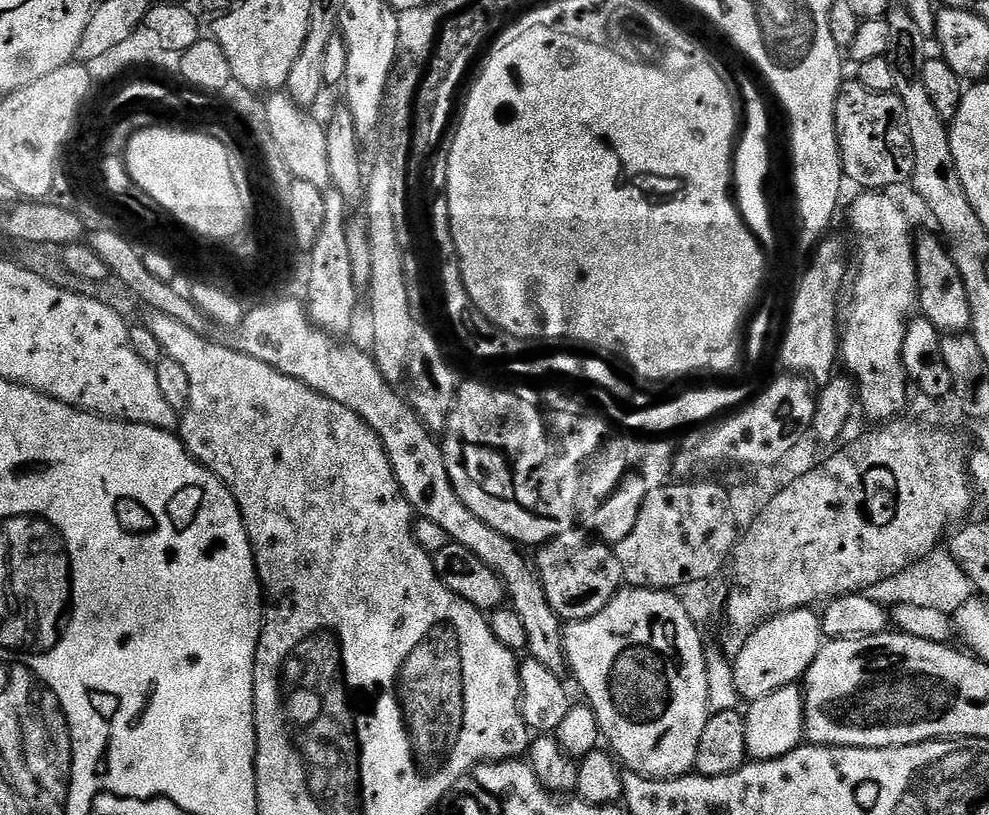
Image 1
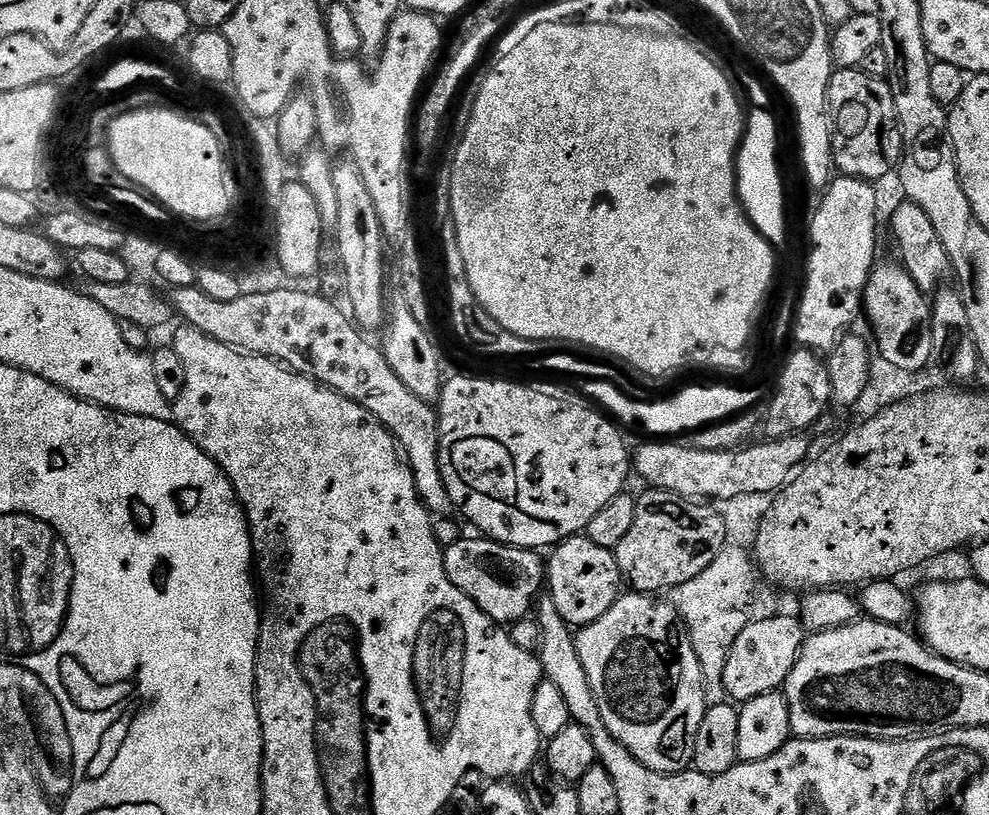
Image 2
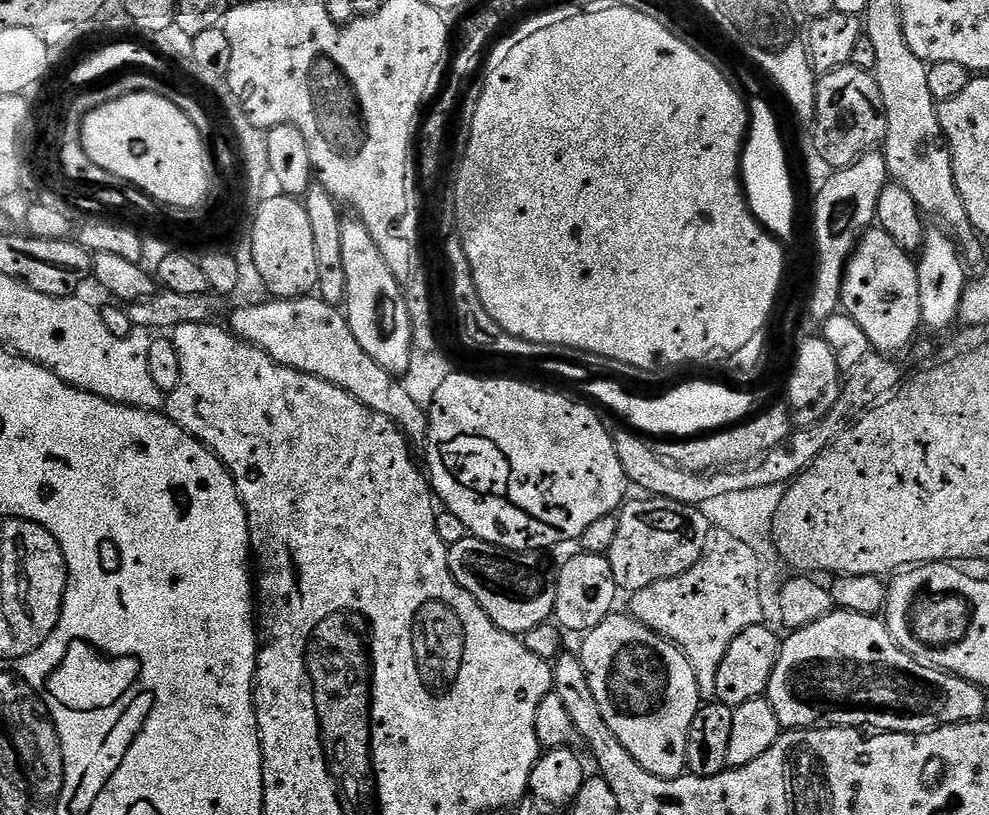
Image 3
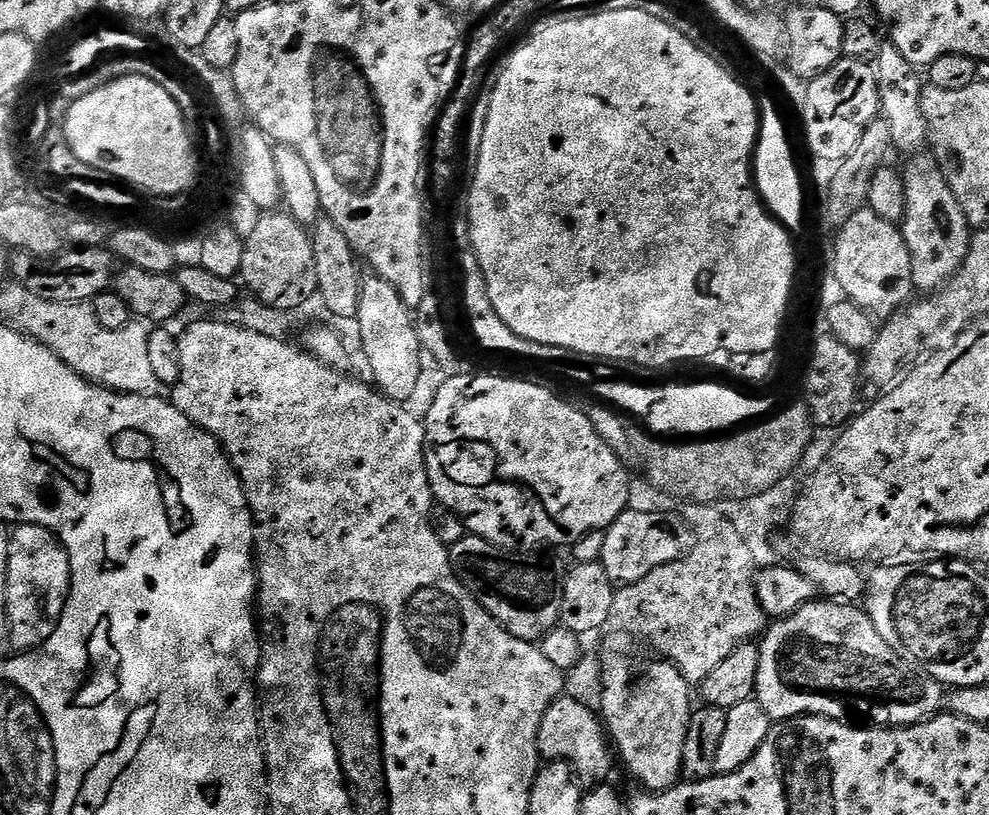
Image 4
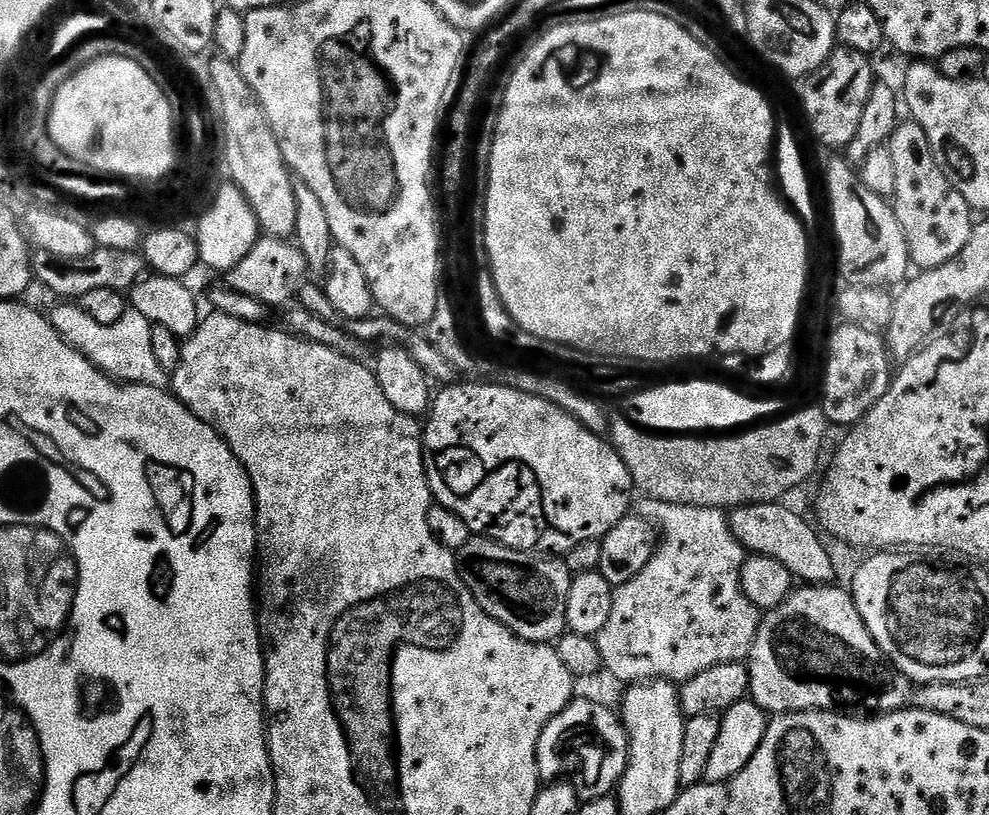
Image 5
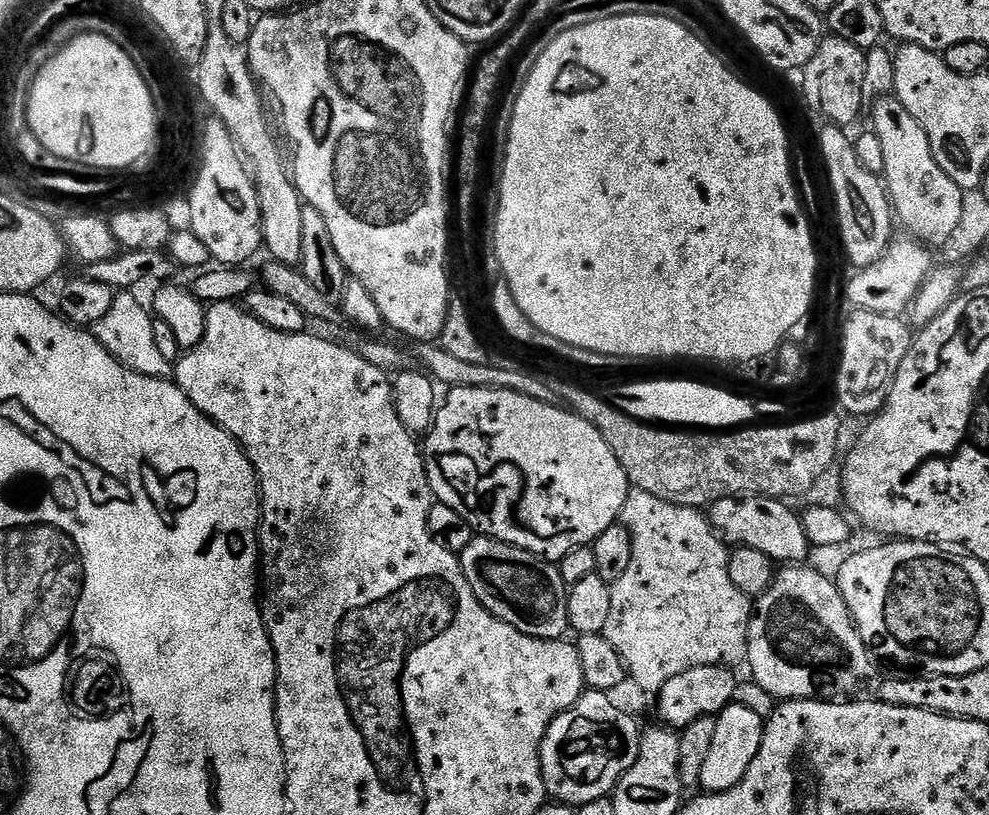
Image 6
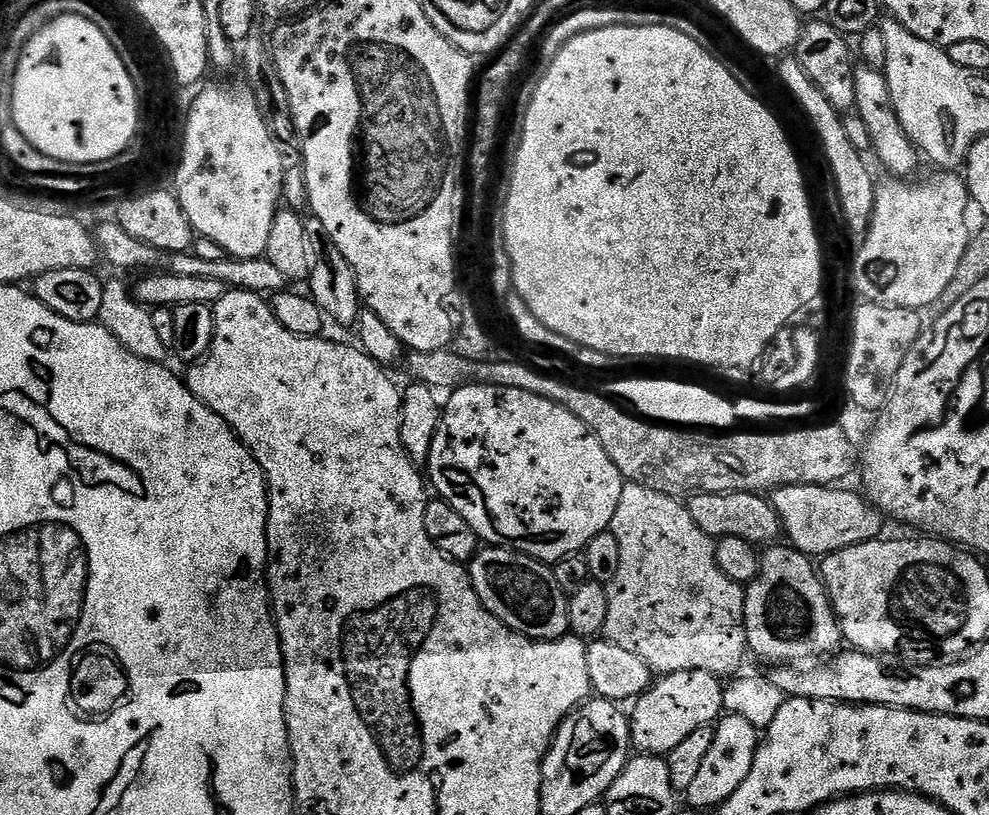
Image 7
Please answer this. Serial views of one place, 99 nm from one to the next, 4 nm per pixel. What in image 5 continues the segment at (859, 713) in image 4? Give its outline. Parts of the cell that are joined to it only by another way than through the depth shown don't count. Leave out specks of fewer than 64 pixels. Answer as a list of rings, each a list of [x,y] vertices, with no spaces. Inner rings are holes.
[[[800,586],[791,592],[776,608],[767,609],[760,617],[758,634],[754,638],[754,646],[752,652],[748,655],[746,663],[748,665],[748,686],[751,699],[755,700],[756,705],[769,714],[782,712],[839,712],[841,710],[848,714],[883,714],[886,712],[901,712],[904,708],[909,707],[914,700],[912,681],[907,680],[884,657],[878,642],[874,642],[866,622],[862,622],[862,614],[858,614],[858,606],[852,601],[851,591],[840,586]]]

